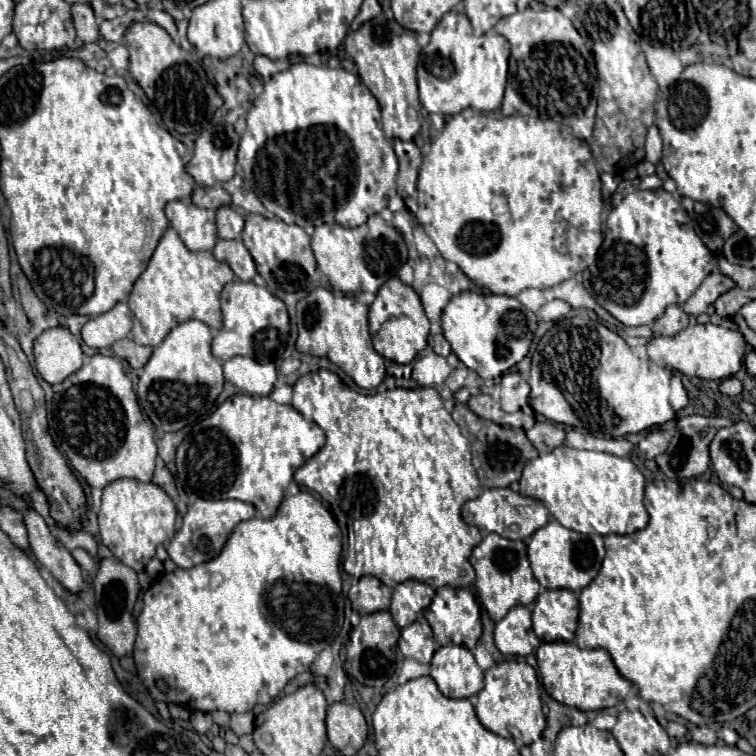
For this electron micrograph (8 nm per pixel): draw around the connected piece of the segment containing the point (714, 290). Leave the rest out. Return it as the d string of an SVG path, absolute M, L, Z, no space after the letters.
M714 270L714 272L710 272L710 276L706 276L706 280L700 284L698 292L694 292L694 296L684 304L684 310L686 310L688 314L698 316L698 314L706 312L706 308L708 308L722 292L728 292L728 290L732 290L734 286L736 286L736 284L734 284L732 278L728 278L728 276L720 274L718 270Z

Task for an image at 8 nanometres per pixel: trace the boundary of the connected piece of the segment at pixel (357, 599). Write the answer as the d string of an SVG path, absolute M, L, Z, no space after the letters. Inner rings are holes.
M362 576L357 584L350 588L348 597L353 610L360 615L365 615L378 610L388 610L392 590L386 588L374 576Z

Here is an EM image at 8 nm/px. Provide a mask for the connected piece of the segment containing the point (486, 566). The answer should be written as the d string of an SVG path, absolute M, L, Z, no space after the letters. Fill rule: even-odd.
M488 534L470 554L470 564L476 572L476 590L480 594L480 600L484 608L488 610L490 618L494 622L502 620L506 612L518 604L530 606L536 596L540 594L540 584L536 582L528 556L526 556L526 544L522 540L508 540L498 534Z

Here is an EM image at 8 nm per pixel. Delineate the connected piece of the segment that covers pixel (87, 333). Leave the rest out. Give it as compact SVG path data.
M118 302L112 310L100 314L100 316L94 316L94 318L90 318L84 324L84 328L82 328L82 340L88 346L92 346L92 348L108 348L116 340L122 340L130 332L130 328L132 328L132 312L130 312L130 308L128 308L126 302Z

